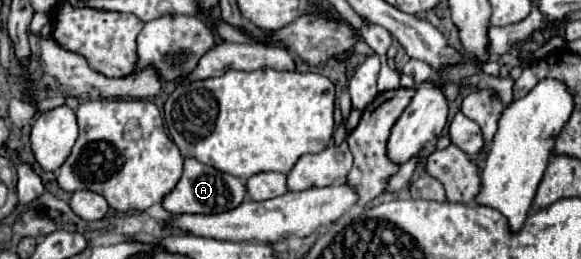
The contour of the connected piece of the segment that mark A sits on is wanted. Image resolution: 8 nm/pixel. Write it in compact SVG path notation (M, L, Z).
M185 158L185 170L171 194L163 198L163 208L175 216L181 214L221 214L241 206L247 196L247 188L241 178L215 170L213 166L205 166L195 158Z

